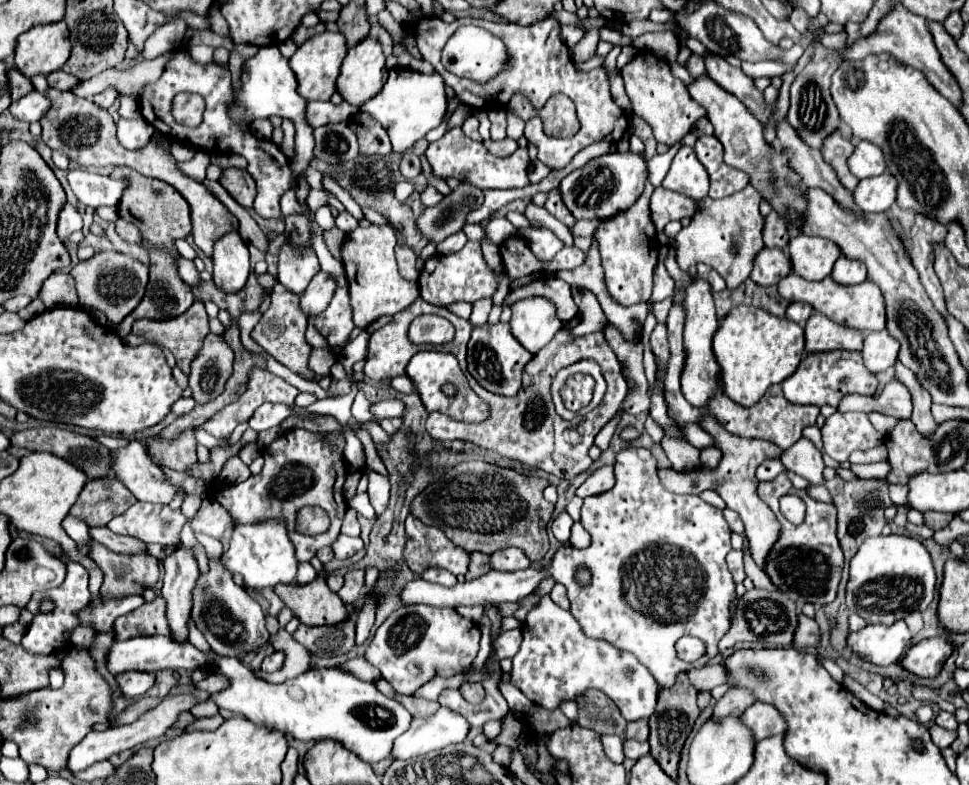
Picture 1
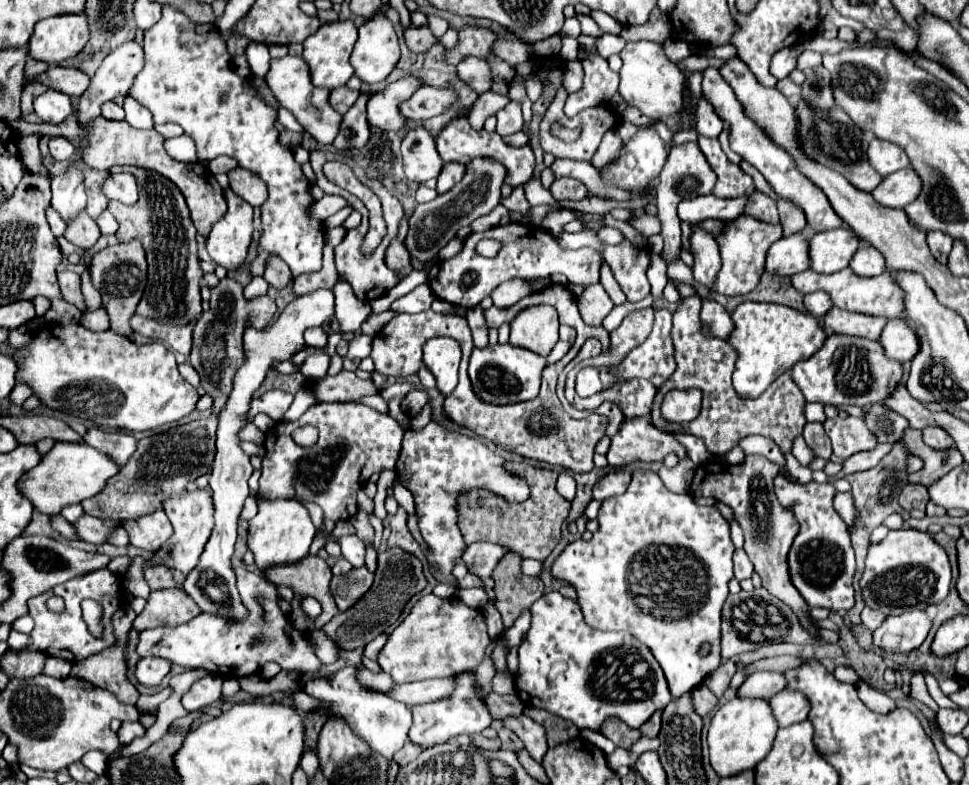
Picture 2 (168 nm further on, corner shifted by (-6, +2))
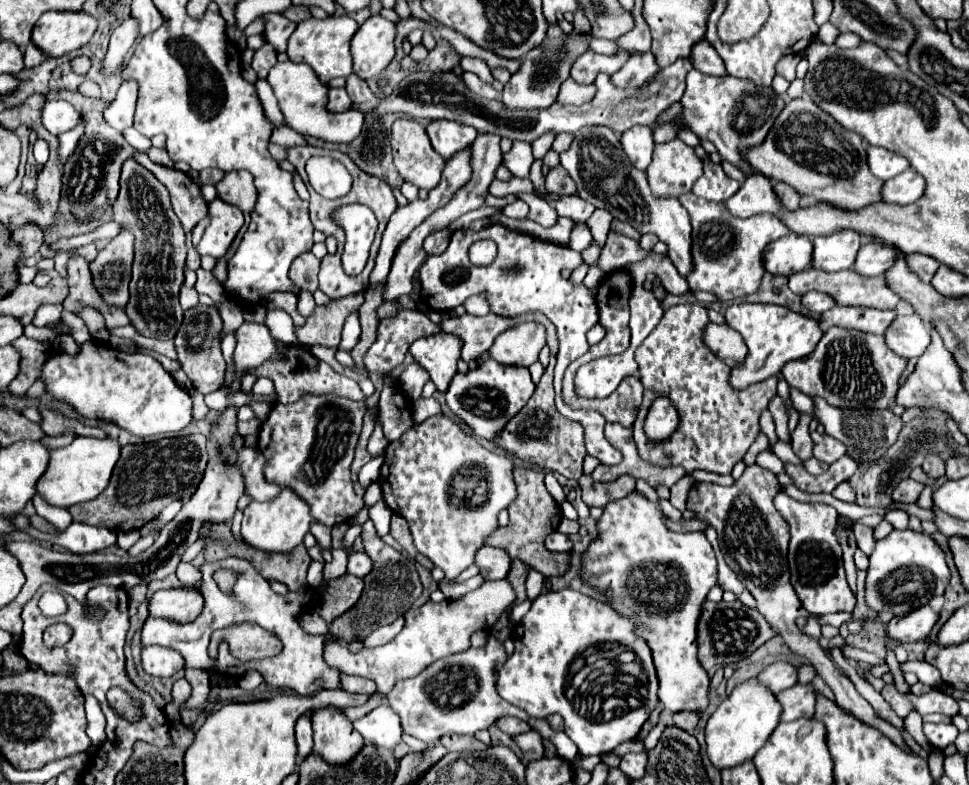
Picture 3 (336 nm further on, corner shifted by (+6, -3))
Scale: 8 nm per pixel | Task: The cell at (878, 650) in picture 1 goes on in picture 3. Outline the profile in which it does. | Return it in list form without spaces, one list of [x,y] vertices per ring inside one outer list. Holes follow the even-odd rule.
[[[920,606],[904,616],[896,616],[886,624],[888,638],[894,638],[898,642],[916,642],[922,638],[928,638],[930,630],[938,622],[940,614],[932,610],[930,606]]]

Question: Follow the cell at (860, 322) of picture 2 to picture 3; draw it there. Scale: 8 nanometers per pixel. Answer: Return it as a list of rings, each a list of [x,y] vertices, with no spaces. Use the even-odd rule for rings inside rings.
[[[834,306],[824,312],[822,318],[830,320],[842,328],[856,328],[862,332],[884,334],[886,328],[896,318],[896,310],[876,310],[876,308],[856,308],[856,306]]]

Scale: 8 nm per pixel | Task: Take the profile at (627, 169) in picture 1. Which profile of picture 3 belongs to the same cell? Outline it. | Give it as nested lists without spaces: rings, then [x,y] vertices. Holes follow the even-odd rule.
[[[644,126],[630,128],[628,132],[622,134],[620,142],[622,142],[622,148],[628,154],[630,162],[638,170],[646,170],[650,160],[652,160],[652,150],[654,150],[652,128],[644,128]]]

